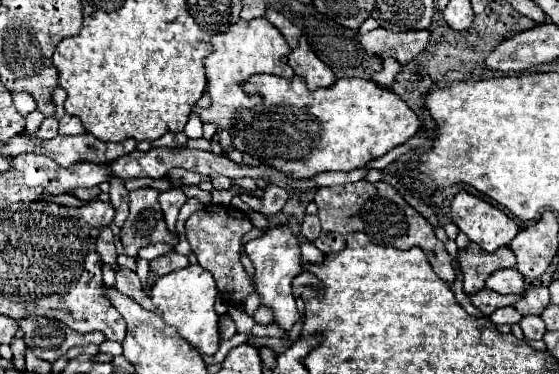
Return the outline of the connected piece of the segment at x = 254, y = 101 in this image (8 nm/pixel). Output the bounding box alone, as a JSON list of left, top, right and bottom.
[192,18,294,130]

